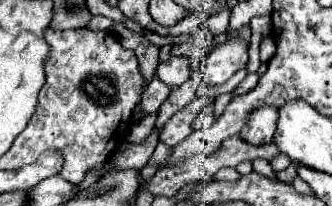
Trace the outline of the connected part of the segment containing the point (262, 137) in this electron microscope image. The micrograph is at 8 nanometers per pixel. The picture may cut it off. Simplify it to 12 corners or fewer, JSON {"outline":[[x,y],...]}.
{"outline":[[276,106],[254,108],[240,138],[256,146],[272,142]]}

